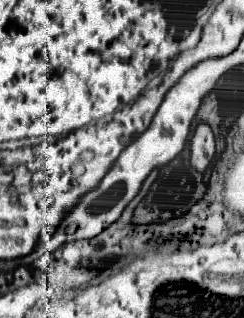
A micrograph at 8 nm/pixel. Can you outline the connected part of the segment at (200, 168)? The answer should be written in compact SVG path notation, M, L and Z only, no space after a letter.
M200 124L190 142L190 164L196 172L204 172L214 158L214 134L210 126Z

